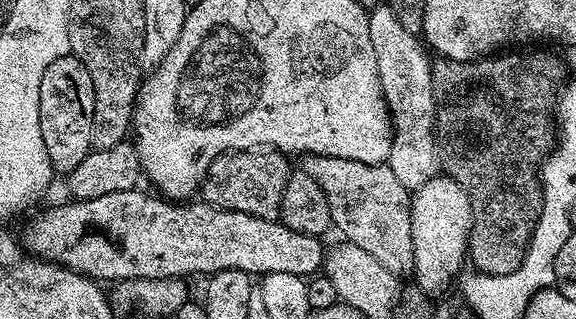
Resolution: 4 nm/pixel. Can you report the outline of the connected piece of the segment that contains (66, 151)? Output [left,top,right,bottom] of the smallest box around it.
[39,53,95,177]

